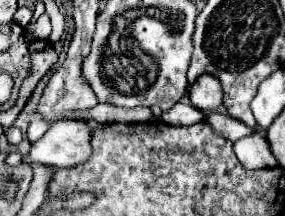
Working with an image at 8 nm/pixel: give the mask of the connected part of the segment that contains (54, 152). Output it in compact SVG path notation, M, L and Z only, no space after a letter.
M57 120L37 142L31 144L31 152L23 158L23 162L39 162L53 168L77 166L89 158L91 136L93 136L93 128L85 120Z

